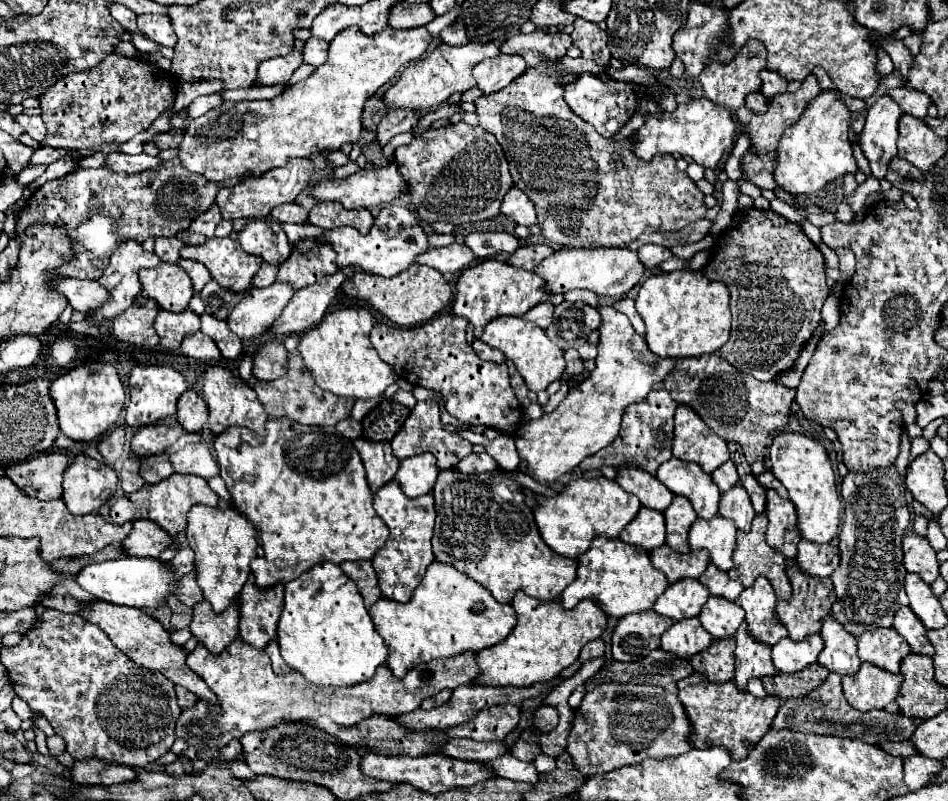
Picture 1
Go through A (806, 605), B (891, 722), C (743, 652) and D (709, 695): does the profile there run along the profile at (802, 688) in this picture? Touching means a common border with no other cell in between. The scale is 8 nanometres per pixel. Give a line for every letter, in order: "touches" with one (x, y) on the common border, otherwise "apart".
A: apart
B: touches (807, 694)
C: touches (769, 676)
D: touches (774, 695)

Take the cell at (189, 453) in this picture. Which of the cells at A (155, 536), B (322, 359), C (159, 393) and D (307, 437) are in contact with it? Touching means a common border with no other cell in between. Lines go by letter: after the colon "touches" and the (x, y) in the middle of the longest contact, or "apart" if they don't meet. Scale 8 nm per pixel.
A: apart
B: apart
C: apart
D: touches (215, 459)

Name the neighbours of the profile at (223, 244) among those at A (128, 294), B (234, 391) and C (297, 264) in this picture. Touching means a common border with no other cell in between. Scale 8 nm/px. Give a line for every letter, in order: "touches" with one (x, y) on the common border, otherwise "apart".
A: apart
B: apart
C: apart

